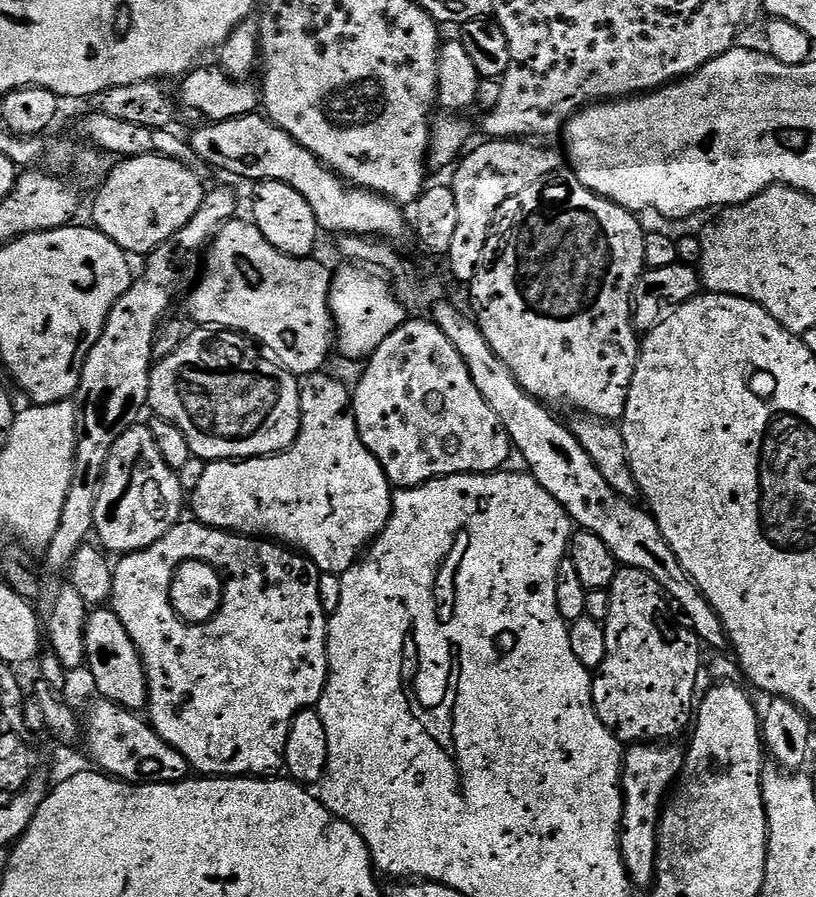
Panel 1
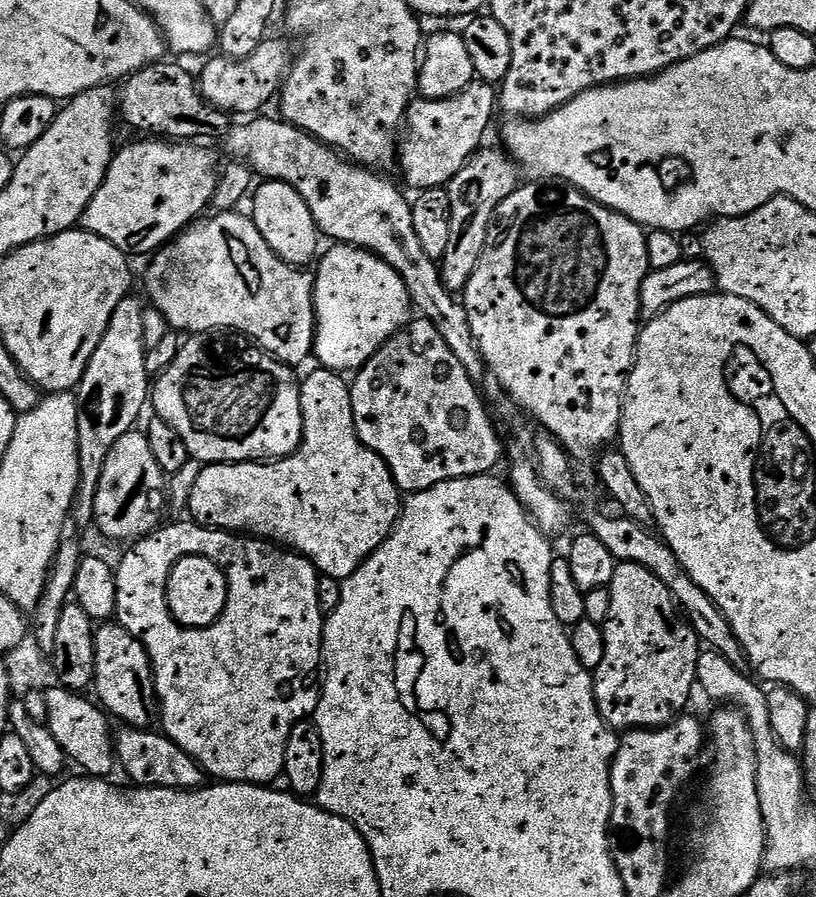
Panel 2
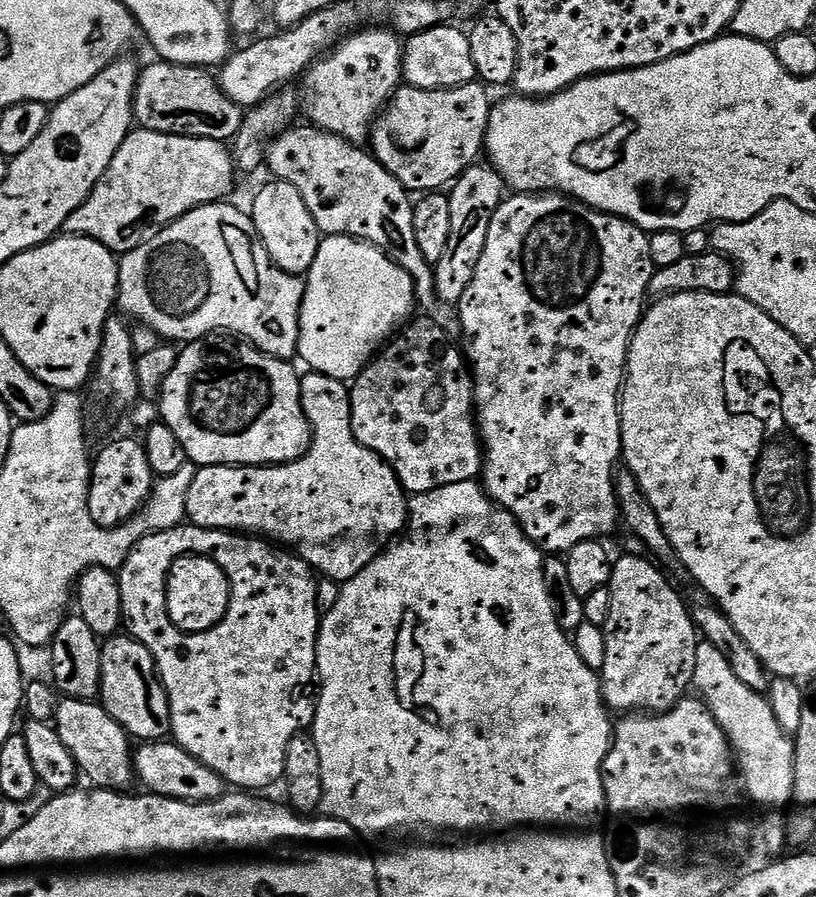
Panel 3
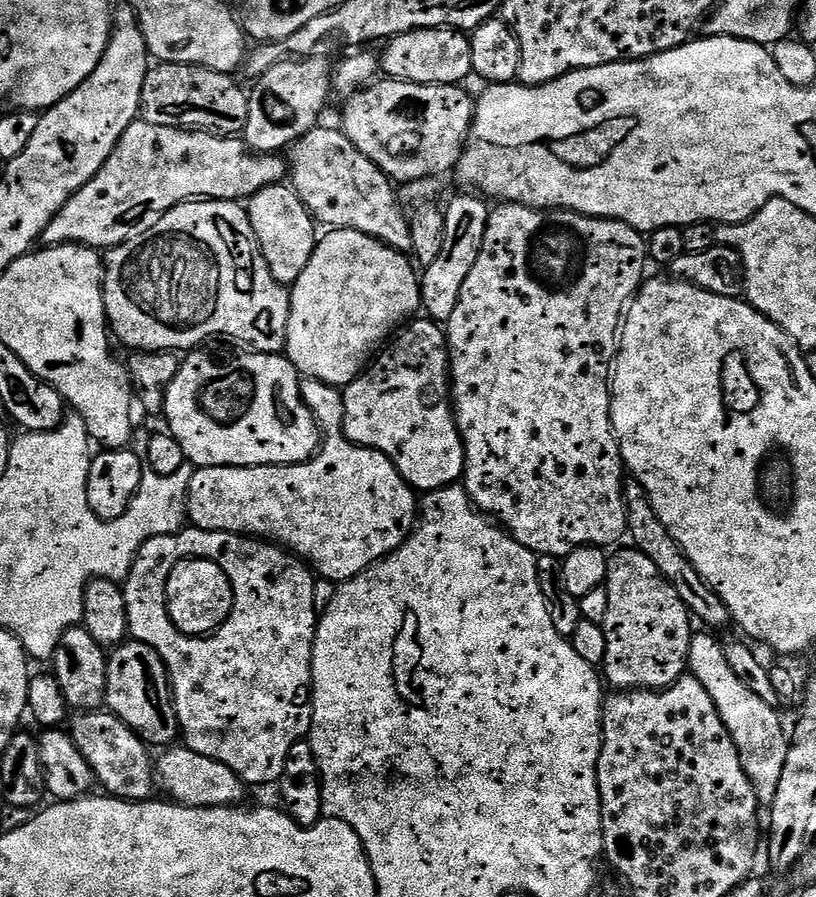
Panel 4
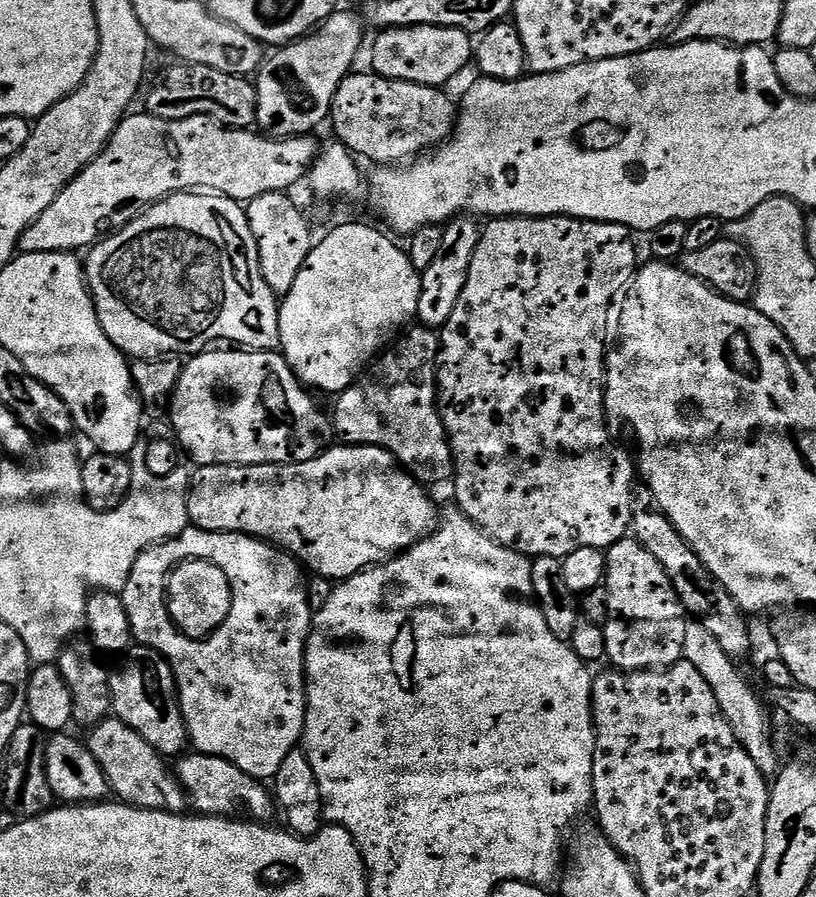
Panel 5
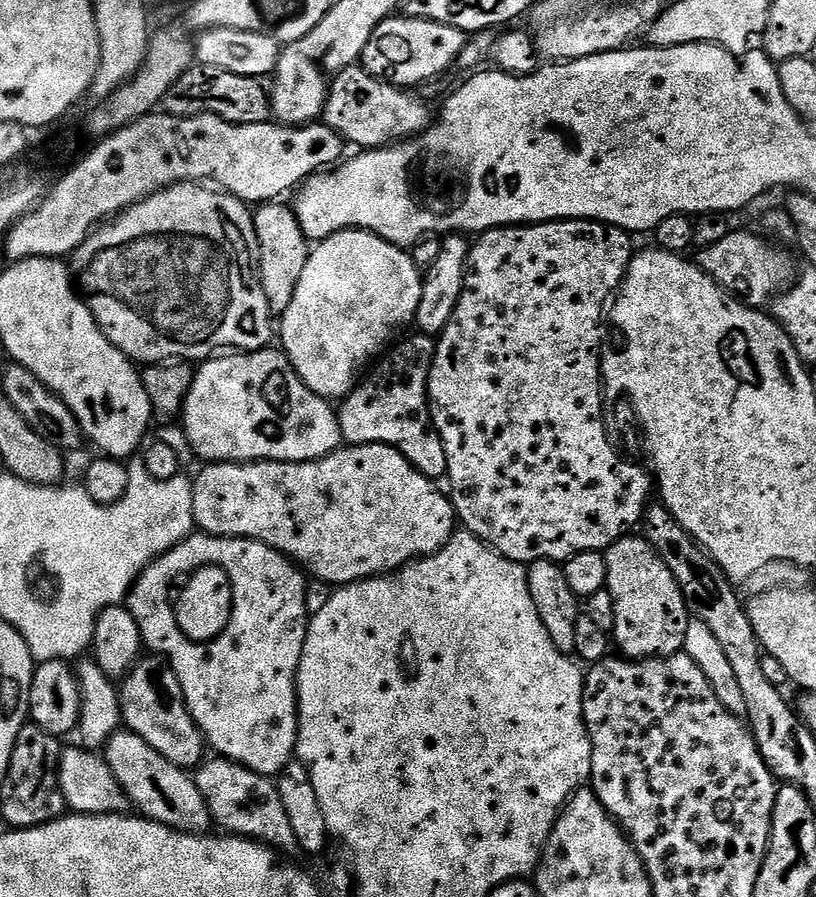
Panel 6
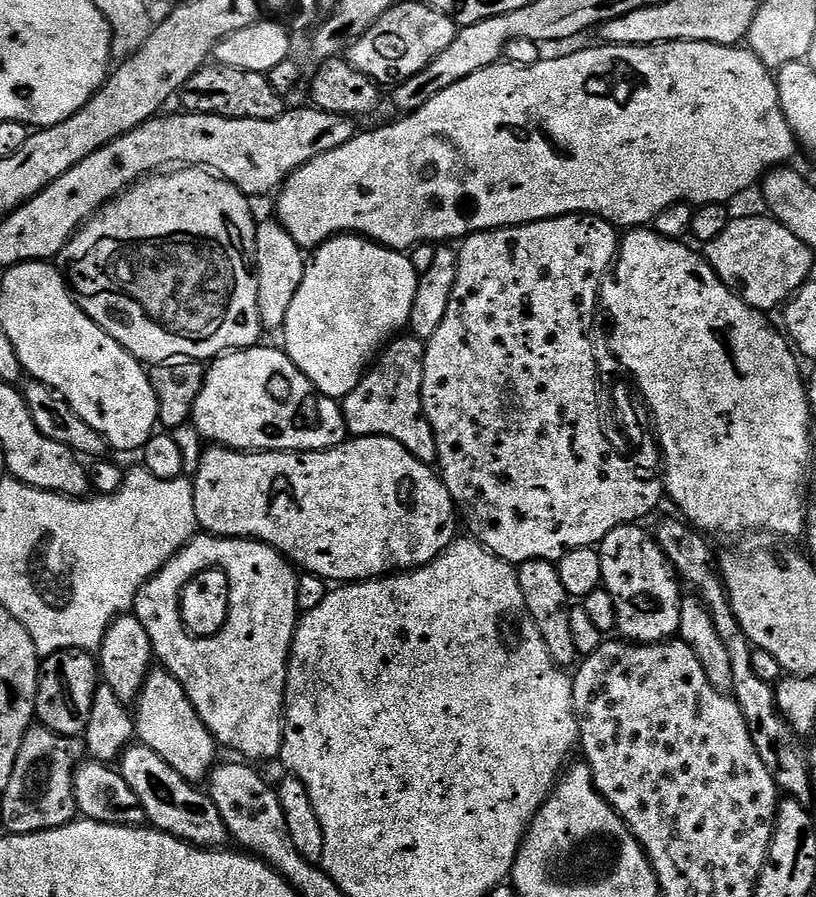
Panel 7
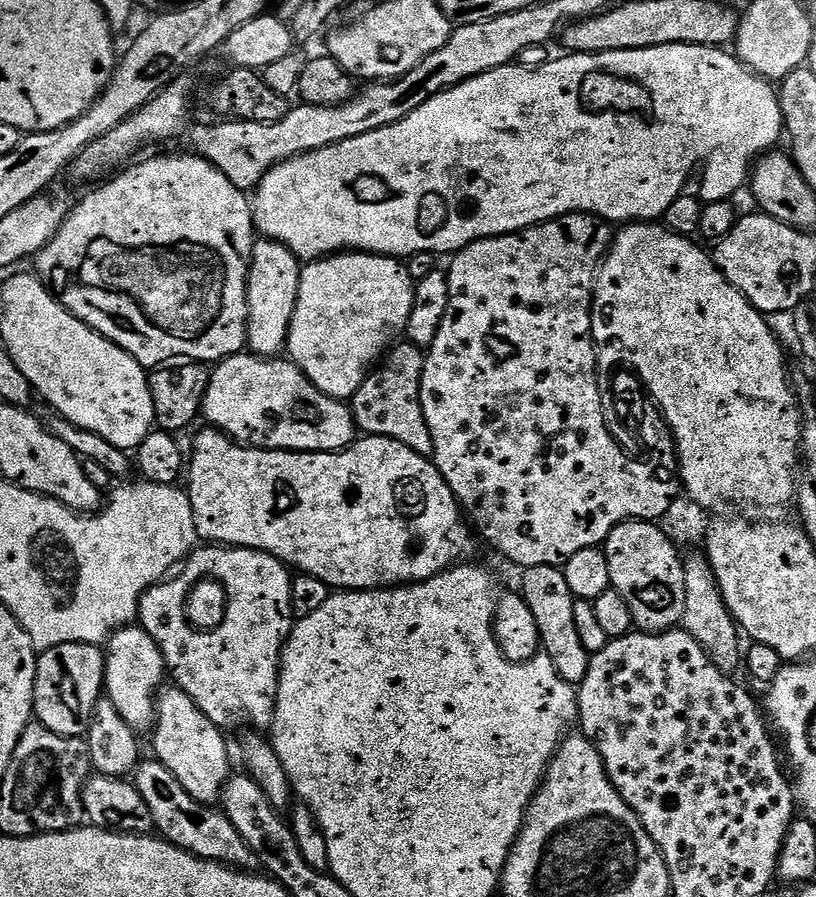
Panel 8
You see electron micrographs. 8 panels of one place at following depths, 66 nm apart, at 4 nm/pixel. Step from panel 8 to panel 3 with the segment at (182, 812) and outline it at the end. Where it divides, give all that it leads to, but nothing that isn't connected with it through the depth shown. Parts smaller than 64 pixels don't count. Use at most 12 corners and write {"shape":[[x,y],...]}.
{"shape":[[61,699],[54,727],[97,788],[134,784],[134,744],[91,700]]}

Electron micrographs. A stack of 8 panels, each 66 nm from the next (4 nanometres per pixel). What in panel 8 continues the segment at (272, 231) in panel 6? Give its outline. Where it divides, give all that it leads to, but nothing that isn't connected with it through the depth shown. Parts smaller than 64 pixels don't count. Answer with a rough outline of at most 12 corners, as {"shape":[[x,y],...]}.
{"shape":[[267,238],[248,265],[248,342],[285,351],[302,261]]}

